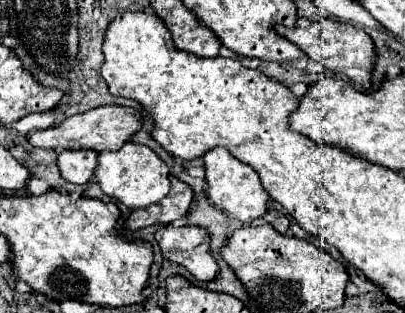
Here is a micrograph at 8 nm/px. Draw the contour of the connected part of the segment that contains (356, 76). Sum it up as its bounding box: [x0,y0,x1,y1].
[274,17,374,87]

